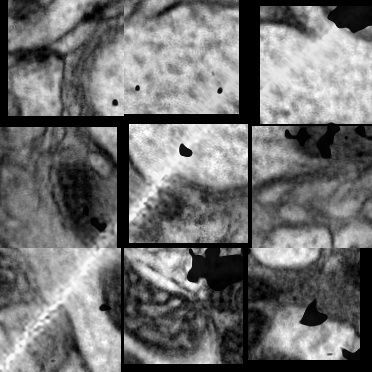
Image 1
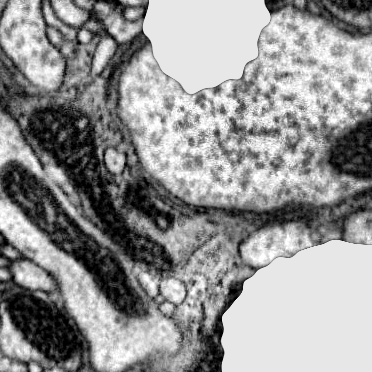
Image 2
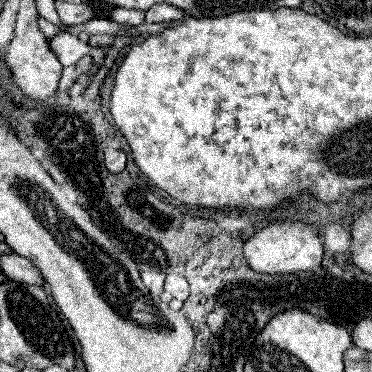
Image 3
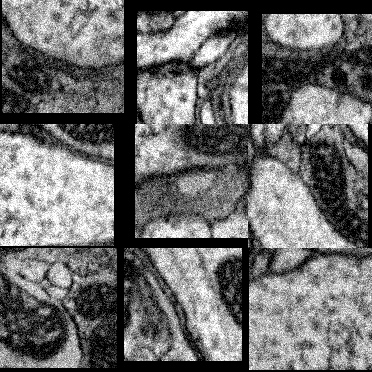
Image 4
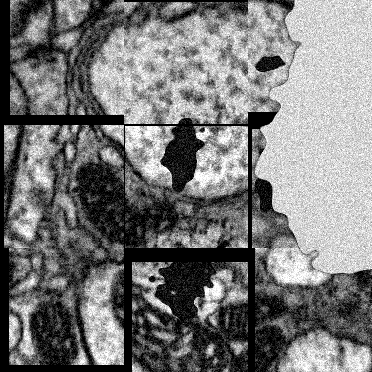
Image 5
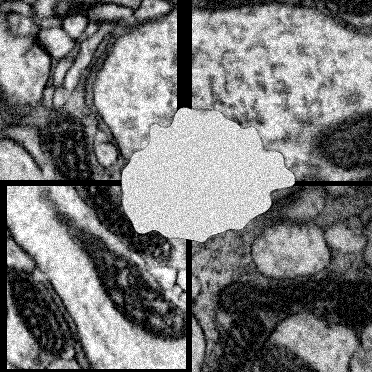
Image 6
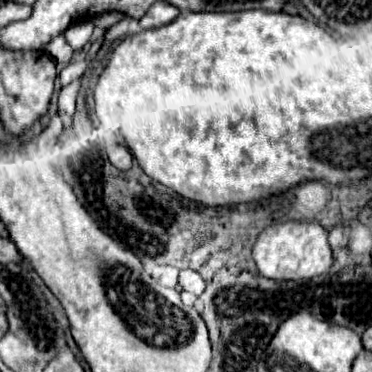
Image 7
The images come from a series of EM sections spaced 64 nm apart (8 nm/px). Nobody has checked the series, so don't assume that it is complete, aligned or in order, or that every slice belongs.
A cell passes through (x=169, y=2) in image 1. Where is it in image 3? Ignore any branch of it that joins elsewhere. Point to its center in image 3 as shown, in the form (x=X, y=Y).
(x=160, y=13)

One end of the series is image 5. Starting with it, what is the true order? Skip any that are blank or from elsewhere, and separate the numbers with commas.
5, 1, 4, 7, 6, 3, 2

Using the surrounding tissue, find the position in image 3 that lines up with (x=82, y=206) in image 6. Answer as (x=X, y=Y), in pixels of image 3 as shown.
(x=75, y=209)

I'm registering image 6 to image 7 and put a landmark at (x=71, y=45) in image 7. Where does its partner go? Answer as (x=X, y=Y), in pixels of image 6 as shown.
(x=66, y=38)

